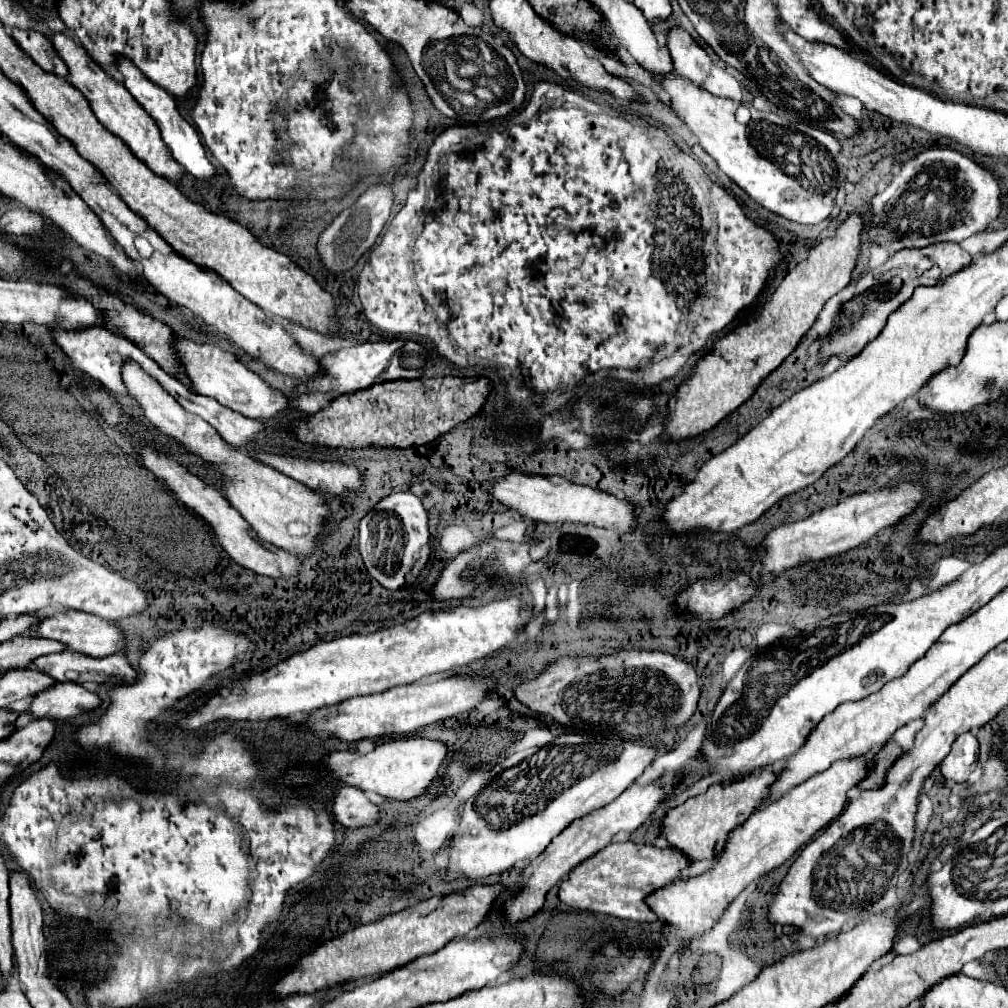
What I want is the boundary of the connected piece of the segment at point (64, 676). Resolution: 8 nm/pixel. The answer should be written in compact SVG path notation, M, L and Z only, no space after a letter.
M51 653L43 655L33 661L33 665L53 677L55 681L71 681L71 683L133 683L139 675L137 669L129 665L123 655L109 655L109 657L79 657L79 653Z

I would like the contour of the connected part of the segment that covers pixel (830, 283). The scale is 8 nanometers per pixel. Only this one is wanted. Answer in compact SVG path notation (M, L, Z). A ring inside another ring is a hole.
M849 215L835 229L833 237L827 237L819 245L815 245L809 251L809 257L787 273L787 277L781 281L781 285L771 295L769 303L759 311L759 317L753 323L735 329L715 343L713 351L697 363L697 367L677 387L669 401L669 439L677 441L693 437L715 427L721 419L725 419L731 411L745 403L753 395L757 385L773 369L777 369L785 357L795 351L801 337L815 323L827 299L849 285L851 273L857 265L863 231L865 225L861 215Z

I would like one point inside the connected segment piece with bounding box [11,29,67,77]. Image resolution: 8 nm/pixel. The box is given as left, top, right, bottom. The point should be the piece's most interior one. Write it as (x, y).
(35, 45)

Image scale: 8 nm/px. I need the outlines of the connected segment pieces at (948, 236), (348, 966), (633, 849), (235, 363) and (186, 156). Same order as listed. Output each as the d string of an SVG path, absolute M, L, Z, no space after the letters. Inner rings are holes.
M935 147L907 161L903 169L891 179L889 187L873 197L869 223L879 225L883 223L883 217L889 217L889 225L899 231L905 247L925 247L929 243L933 245L933 241L959 243L971 235L981 233L989 223L999 217L999 197L1001 189L993 173L955 149ZM971 183L973 197L967 197Z
M473 885L459 893L431 897L399 913L393 913L371 925L361 925L353 931L327 941L311 955L303 957L299 965L275 985L275 995L287 997L289 993L315 993L347 979L359 979L375 973L387 973L409 961L443 949L451 939L463 937L473 931L491 913L495 899L505 891L505 885Z
M611 843L603 851L571 869L569 879L561 883L559 899L575 909L597 911L637 923L659 923L659 917L649 909L645 897L653 891L683 879L683 871L691 867L691 859L675 849L659 849L641 843Z
M175 339L175 347L179 349L187 375L193 381L195 393L213 397L221 405L225 405L237 413L243 413L245 417L263 419L263 421L271 421L271 419L279 417L281 413L289 411L289 397L283 391L265 383L257 373L247 369L235 355L225 353L215 345L199 345L199 343L193 343L187 339Z
M115 55L115 61L117 61L117 71L119 71L121 77L123 77L123 85L125 85L127 91L135 97L135 101L151 115L151 119L157 123L157 127L159 127L159 131L161 131L161 139L163 139L165 145L169 147L173 159L175 159L179 165L183 165L185 171L191 173L193 177L201 177L201 179L213 177L213 175L215 175L215 169L213 169L213 165L209 163L209 159L205 157L205 149L203 149L203 145L201 145L199 133L197 133L197 129L195 129L191 123L187 123L187 121L183 119L183 115L181 115L179 109L177 109L175 99L173 99L165 89L161 89L159 85L151 83L127 57Z

